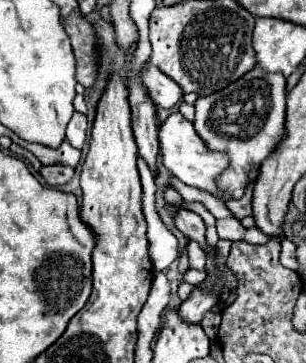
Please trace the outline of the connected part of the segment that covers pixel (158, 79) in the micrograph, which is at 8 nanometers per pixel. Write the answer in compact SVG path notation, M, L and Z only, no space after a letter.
M150 64L144 70L144 82L152 100L162 108L174 108L184 94L182 88L170 76L166 76L162 70L156 70L156 66Z

